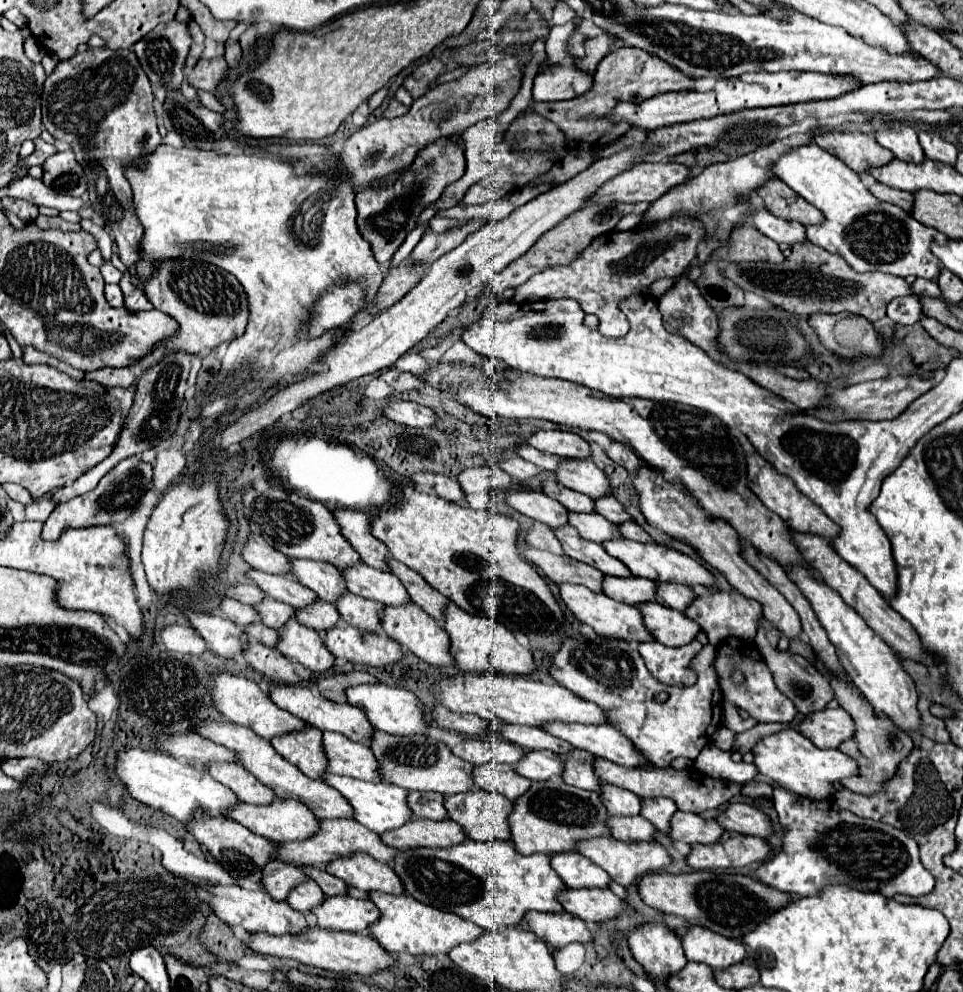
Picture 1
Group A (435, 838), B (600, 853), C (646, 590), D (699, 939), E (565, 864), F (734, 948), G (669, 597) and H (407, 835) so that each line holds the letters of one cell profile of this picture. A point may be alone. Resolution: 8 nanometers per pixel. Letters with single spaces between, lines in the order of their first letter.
A H
B
C
D F
E
G

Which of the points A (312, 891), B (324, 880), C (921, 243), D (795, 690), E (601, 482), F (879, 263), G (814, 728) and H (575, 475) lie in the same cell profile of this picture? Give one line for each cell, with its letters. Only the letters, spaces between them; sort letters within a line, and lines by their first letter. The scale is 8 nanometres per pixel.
A
B
C F
D
E H
G

